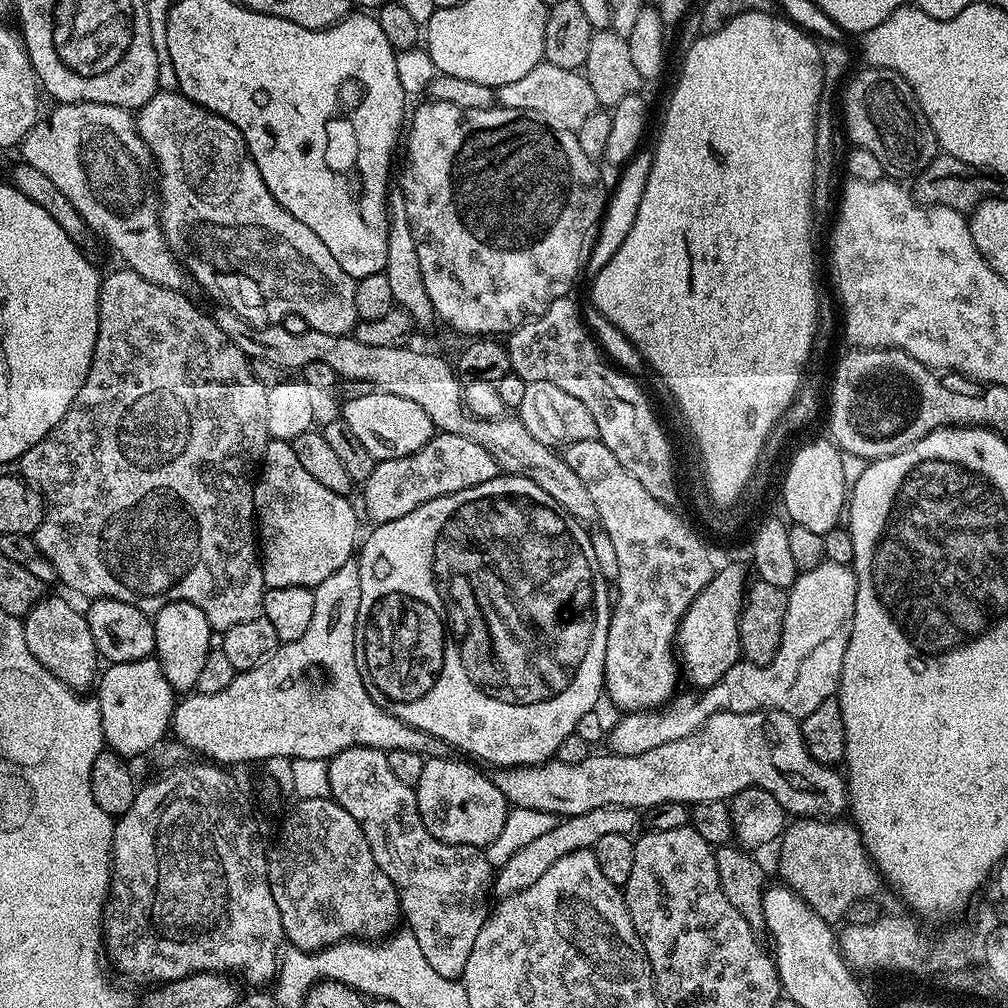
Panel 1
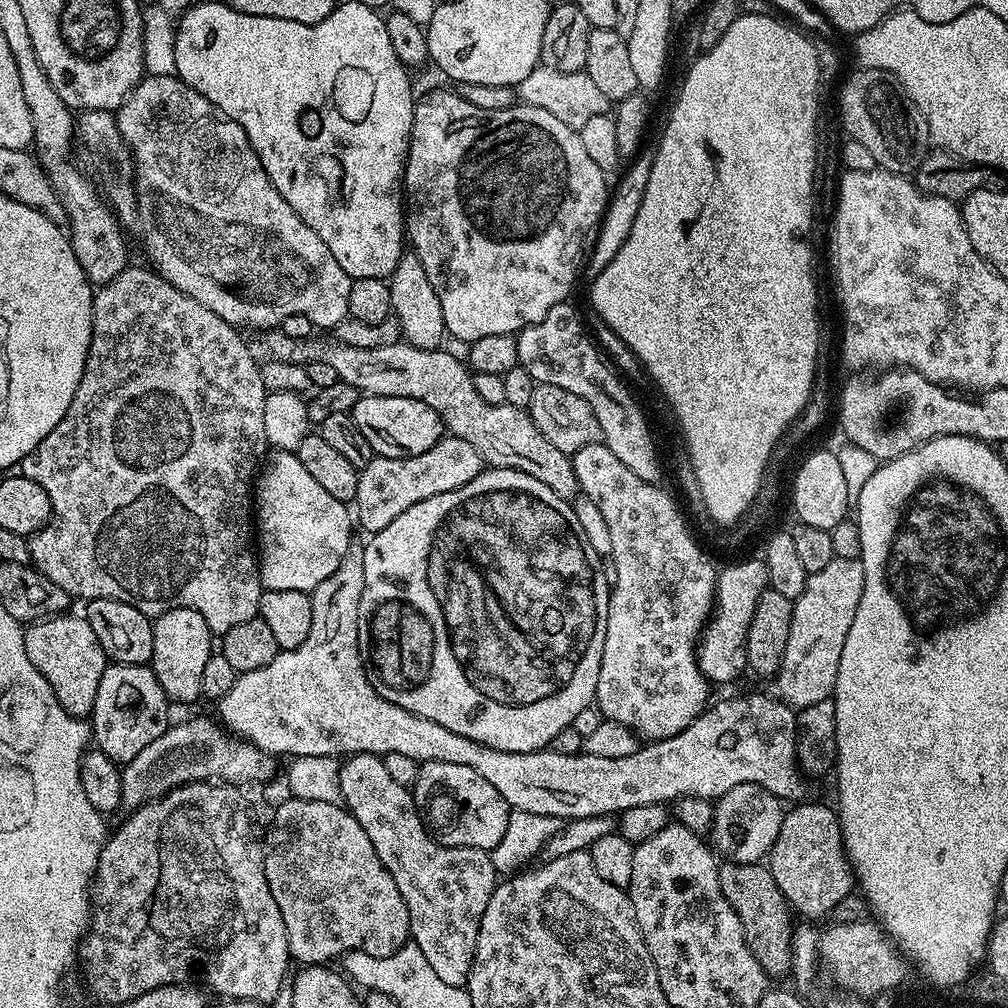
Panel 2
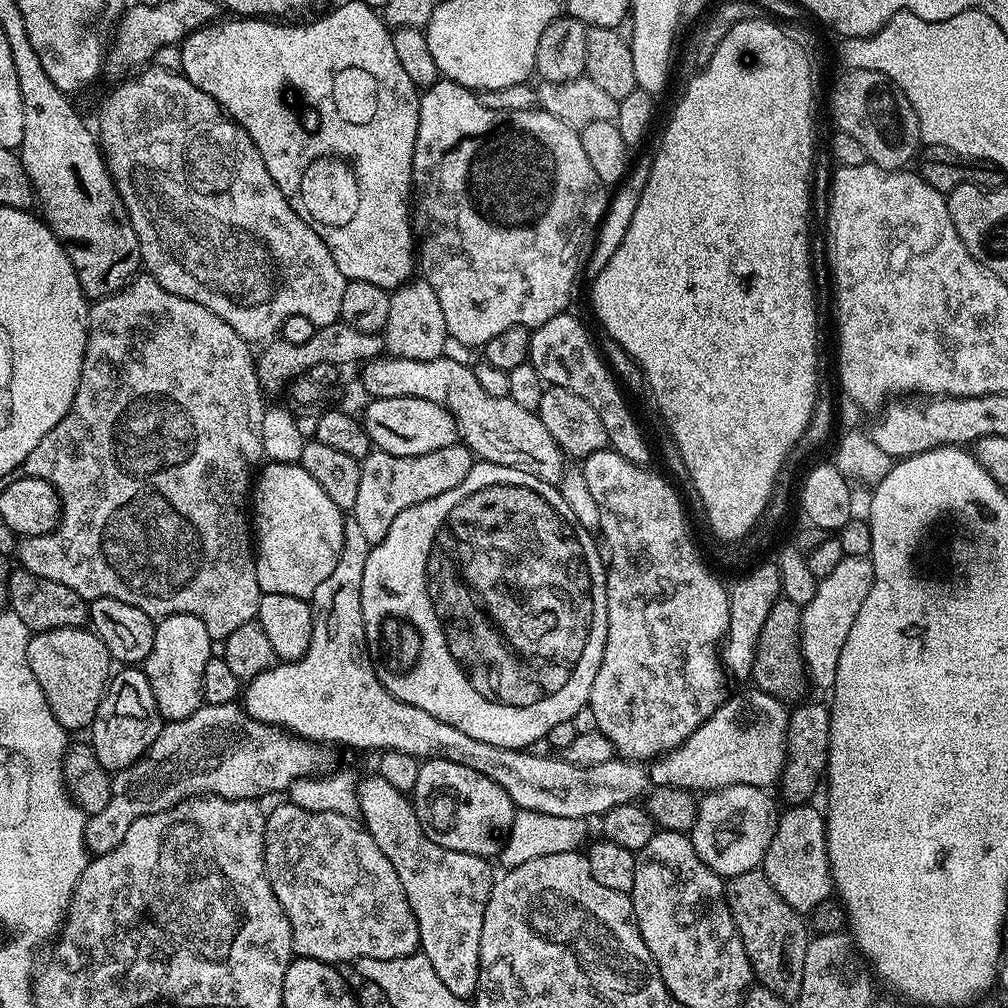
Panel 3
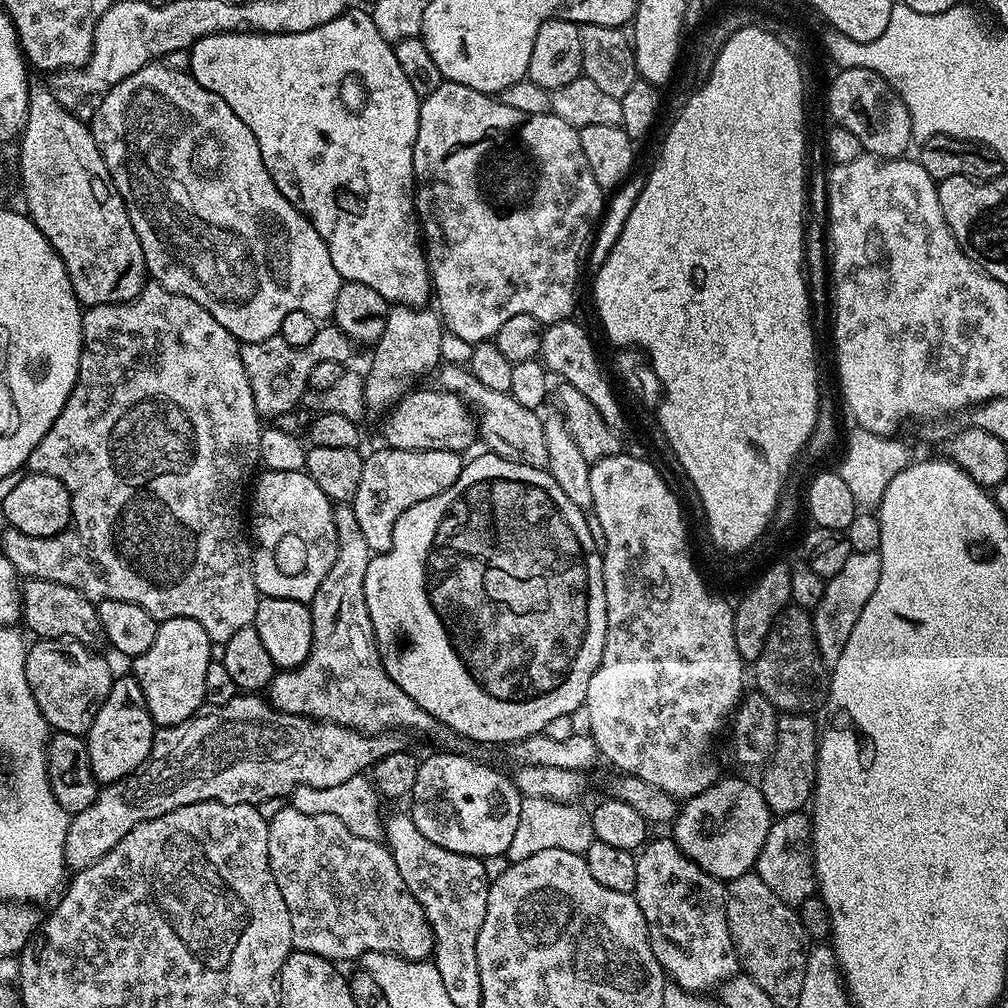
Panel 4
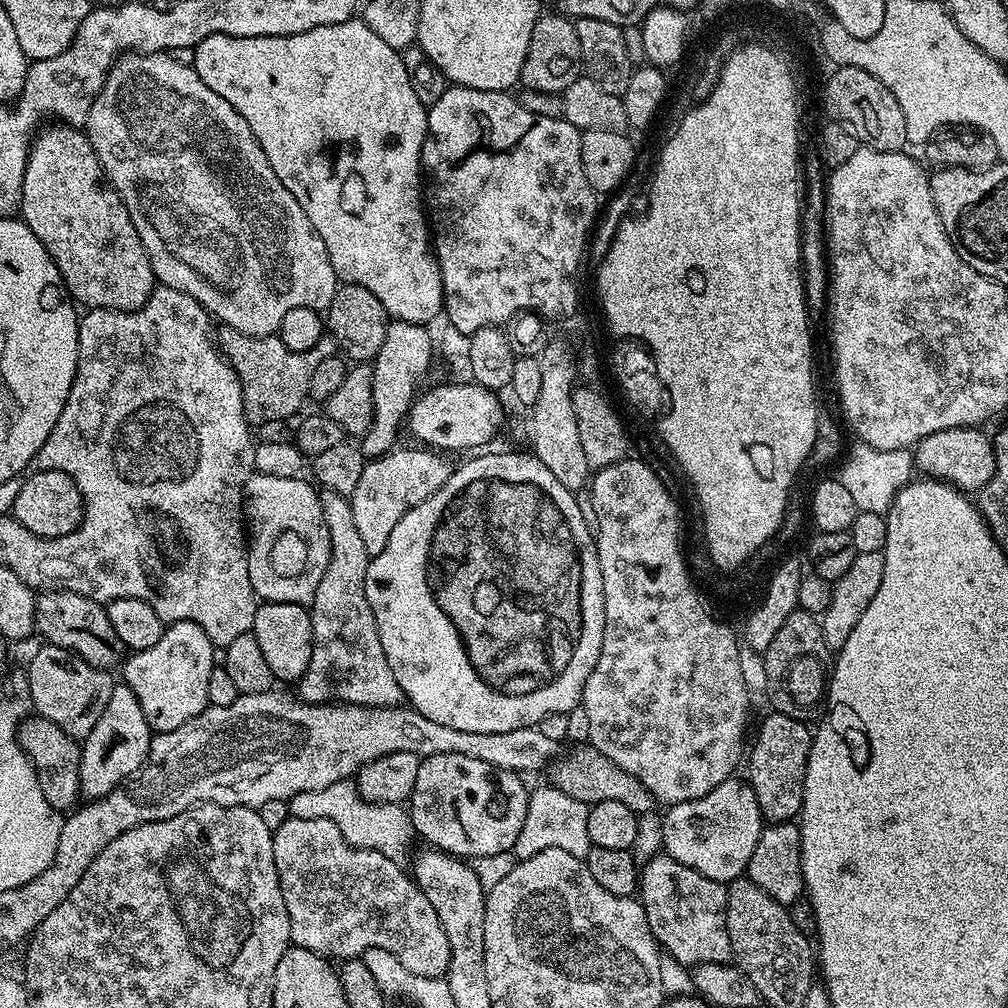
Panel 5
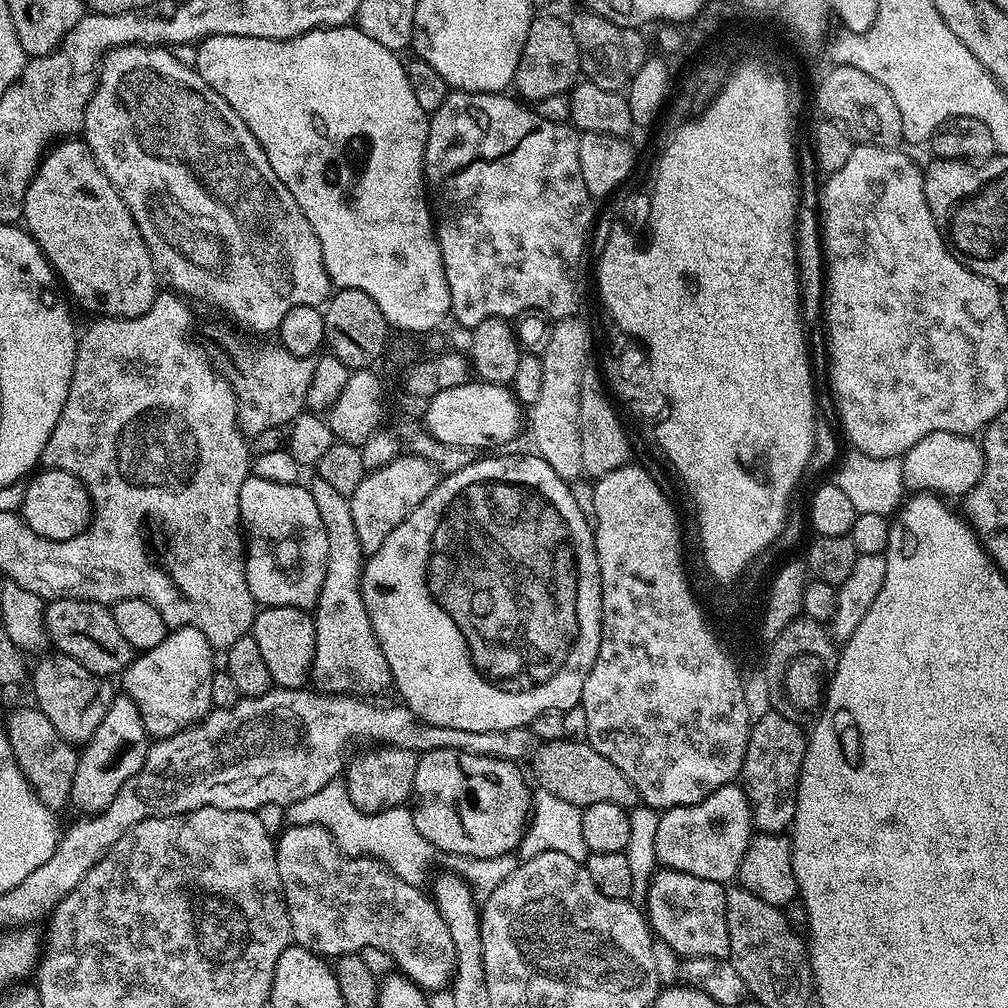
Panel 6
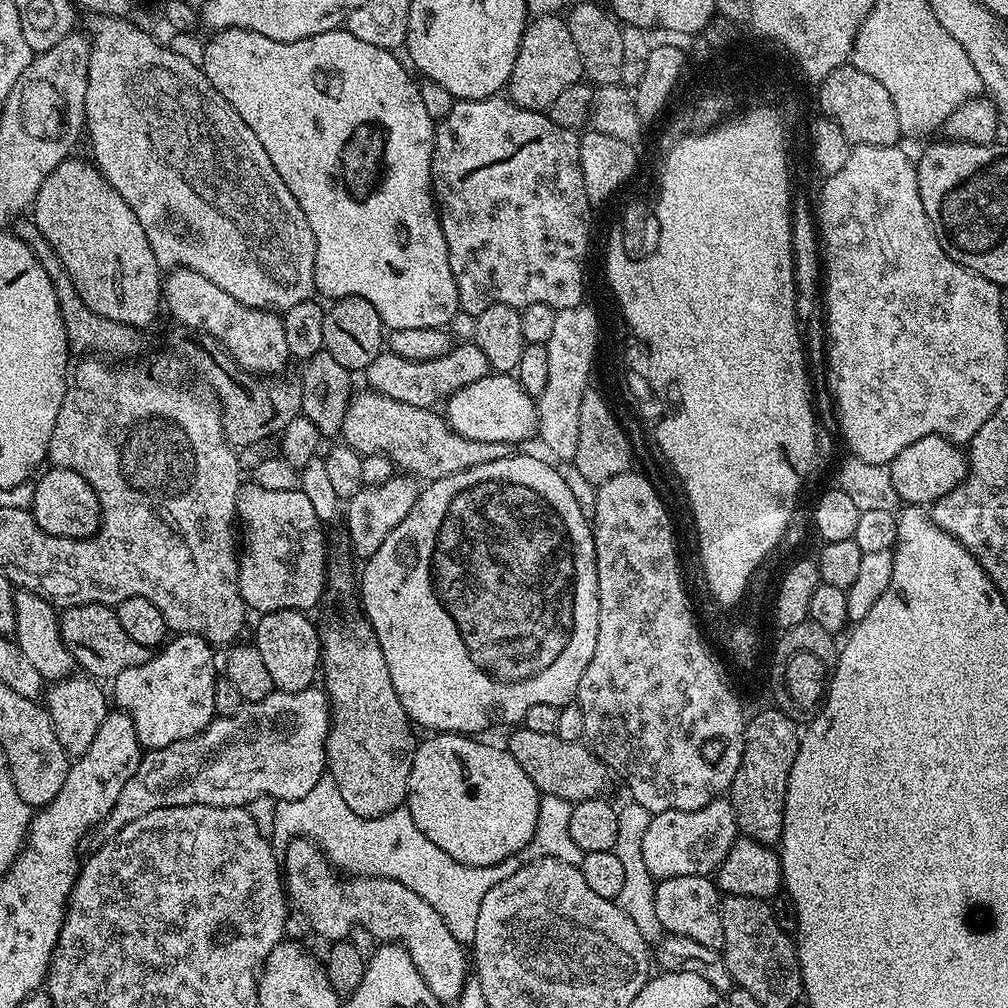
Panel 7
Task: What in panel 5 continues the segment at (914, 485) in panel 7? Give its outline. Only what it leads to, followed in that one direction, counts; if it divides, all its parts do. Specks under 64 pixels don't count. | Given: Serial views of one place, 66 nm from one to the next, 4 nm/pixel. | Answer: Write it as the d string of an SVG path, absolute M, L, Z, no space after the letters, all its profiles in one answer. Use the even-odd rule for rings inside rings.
M979 427L938 430L922 438L914 448L914 468L917 473L933 480L942 480L965 494L979 493L986 482L990 482L995 465L989 433L984 433Z

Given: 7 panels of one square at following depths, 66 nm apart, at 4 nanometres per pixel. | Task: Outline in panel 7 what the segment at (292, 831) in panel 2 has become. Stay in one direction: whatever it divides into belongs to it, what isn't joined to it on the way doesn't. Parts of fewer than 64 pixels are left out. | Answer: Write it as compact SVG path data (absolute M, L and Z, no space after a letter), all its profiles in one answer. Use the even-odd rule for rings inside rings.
M299 839L288 841L282 852L282 879L286 889L286 899L297 920L296 928L304 932L309 928L317 932L327 942L344 942L350 937L354 926L364 926L377 942L396 942L410 954L414 966L418 966L418 974L430 986L430 994L442 1002L459 1001L462 986L470 979L470 960L466 955L465 945L460 944L450 930L446 930L446 922L426 898L418 898L414 890L406 890L402 882L388 880L384 876L353 876L342 878L341 873L329 864L320 847L311 840Z

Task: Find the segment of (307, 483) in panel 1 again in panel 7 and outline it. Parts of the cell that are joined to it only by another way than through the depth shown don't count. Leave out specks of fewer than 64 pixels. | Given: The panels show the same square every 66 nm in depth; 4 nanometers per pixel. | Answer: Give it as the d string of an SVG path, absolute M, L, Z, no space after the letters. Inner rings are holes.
M254 482L243 485L236 499L236 515L242 525L240 561L240 589L245 605L256 614L274 610L312 610L326 592L325 525L321 524L314 506L299 490L266 490Z

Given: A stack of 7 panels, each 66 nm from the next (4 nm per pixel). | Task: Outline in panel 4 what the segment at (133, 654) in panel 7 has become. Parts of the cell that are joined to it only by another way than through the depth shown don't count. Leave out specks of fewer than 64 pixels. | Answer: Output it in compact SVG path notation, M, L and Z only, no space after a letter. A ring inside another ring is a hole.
M25 579L20 594L20 606L23 627L29 633L32 631L33 637L42 640L76 640L93 650L105 647L104 631L96 613L96 604L70 586L62 586L58 582Z

